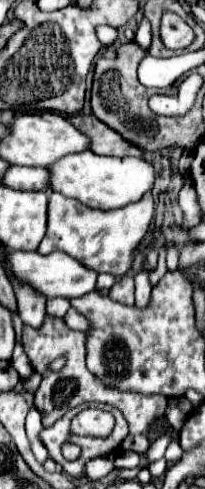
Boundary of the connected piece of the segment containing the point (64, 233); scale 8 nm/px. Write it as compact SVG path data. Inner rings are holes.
M60 193L50 195L48 203L48 231L42 239L38 253L46 255L56 251L64 251L78 261L86 263L86 267L96 269L98 273L112 273L118 279L124 277L132 267L132 251L144 239L154 219L154 201L152 197L142 197L142 201L130 203L122 209L100 211L82 205L80 201L72 201Z

